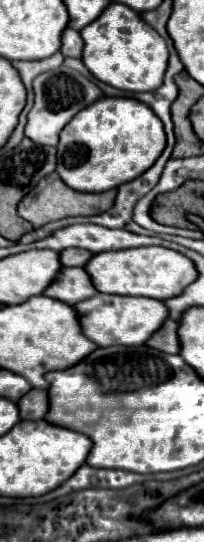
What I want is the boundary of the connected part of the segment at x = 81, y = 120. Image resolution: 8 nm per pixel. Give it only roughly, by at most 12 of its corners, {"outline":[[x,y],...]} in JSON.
{"outline":[[103,96],[63,128],[57,174],[105,192],[161,156],[147,104]]}

